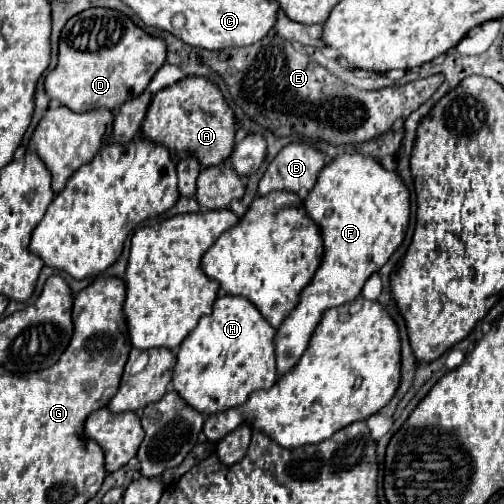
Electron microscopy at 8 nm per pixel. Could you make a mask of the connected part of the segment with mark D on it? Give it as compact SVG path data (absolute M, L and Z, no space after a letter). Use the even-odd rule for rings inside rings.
M90 7L74 15L62 29L58 65L48 73L44 85L50 99L58 99L72 111L106 107L116 111L130 97L138 97L166 61L166 43L142 31L128 15Z

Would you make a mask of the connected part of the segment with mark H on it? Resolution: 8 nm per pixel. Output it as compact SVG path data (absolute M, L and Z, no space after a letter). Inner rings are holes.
M220 295L212 313L204 315L180 345L172 375L174 389L190 407L206 415L246 403L250 393L276 383L274 335L276 329L248 299Z

